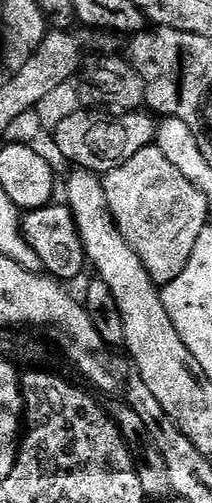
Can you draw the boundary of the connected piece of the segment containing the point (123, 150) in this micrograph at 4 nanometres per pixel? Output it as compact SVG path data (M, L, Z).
M79 108L71 116L67 116L61 124L51 131L51 138L57 150L74 167L92 170L98 176L127 164L135 152L143 152L143 148L154 145L157 126L152 113L129 112L124 115L125 126L120 117L110 116L105 112L94 112L89 108Z

